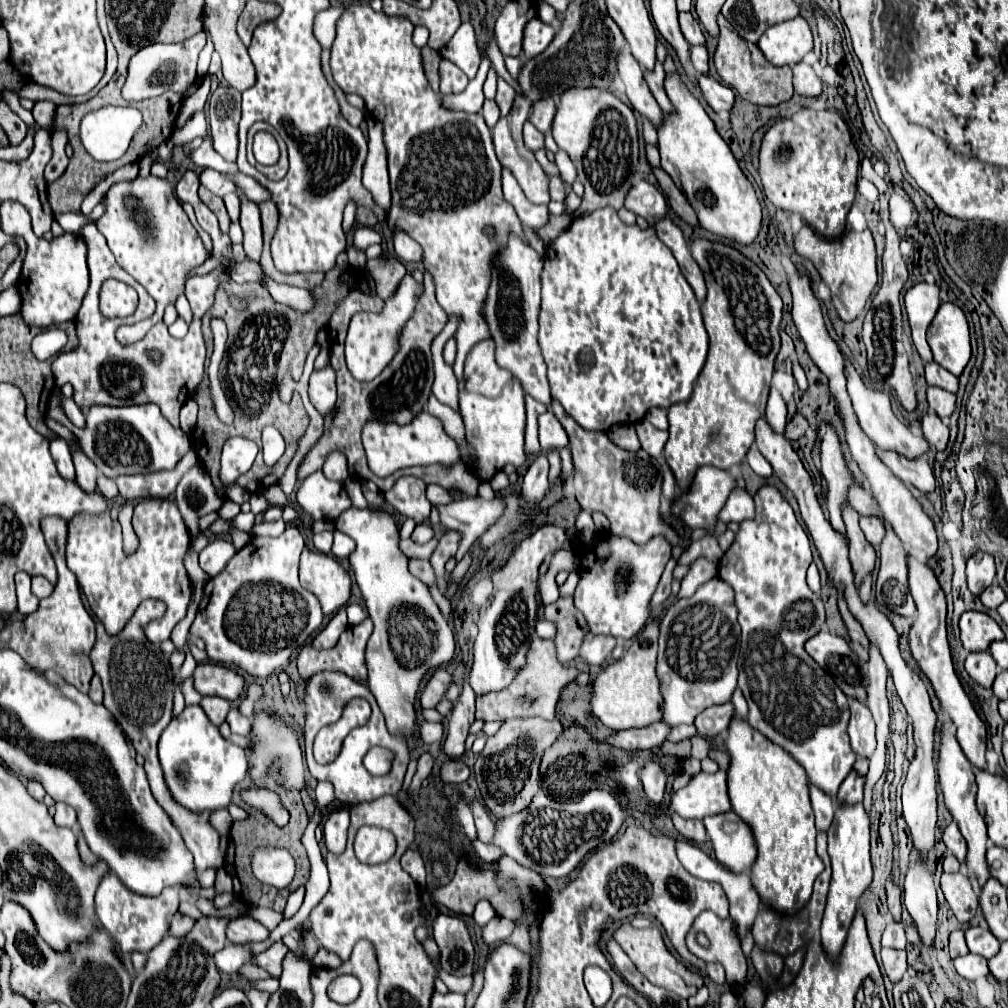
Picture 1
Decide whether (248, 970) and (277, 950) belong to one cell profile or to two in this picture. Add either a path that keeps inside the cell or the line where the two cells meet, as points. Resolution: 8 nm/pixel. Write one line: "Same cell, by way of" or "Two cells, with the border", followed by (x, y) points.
Two cells, with the border (250, 961), (252, 962), (252, 964), (266, 970), (266, 972), (268, 972), (268, 974), (270, 974), (272, 978)

